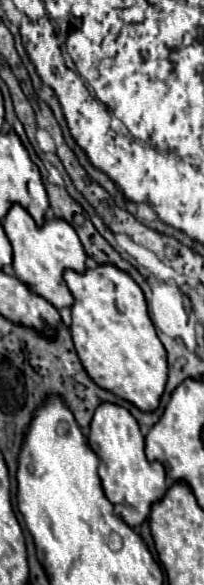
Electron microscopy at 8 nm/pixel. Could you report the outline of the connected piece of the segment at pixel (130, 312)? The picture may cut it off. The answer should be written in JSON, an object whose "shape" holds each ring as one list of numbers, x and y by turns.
{"shape":[[99,265,85,273,67,269,63,279,75,297,71,335,87,375,101,389,133,403,143,413,155,411,167,383,167,353,149,319,139,285,113,265]]}

